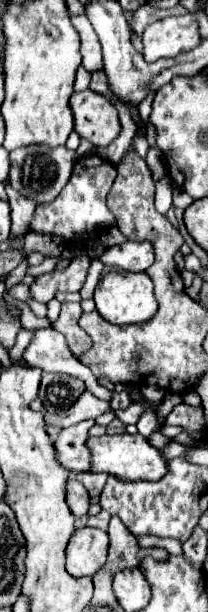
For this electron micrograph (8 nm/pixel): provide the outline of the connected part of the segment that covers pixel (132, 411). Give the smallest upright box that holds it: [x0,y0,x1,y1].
[114,401,162,425]

